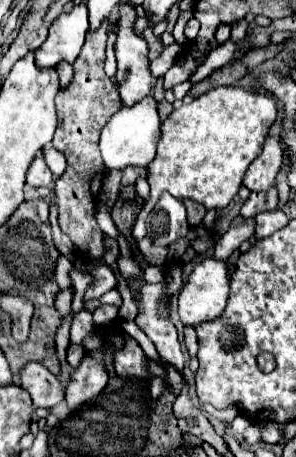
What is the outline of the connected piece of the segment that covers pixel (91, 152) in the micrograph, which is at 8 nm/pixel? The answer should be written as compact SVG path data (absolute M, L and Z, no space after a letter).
M101 24L97 32L89 32L83 44L79 58L73 62L75 76L67 90L57 94L57 130L53 138L53 146L61 150L67 158L67 170L57 180L55 188L55 204L57 204L57 222L63 232L73 240L79 248L93 248L93 258L101 260L103 256L103 232L95 222L93 208L95 198L101 192L101 182L105 178L105 164L101 164L99 154L99 134L101 128L109 122L109 118L121 110L121 102L117 96L117 88L113 80L105 74L105 42L107 42L107 24Z

